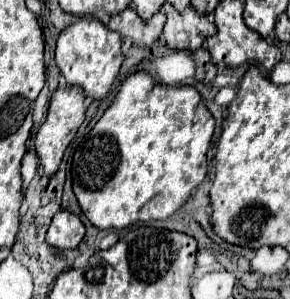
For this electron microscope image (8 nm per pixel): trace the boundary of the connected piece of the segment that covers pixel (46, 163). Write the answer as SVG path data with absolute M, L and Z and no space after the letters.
M58 87L50 99L50 107L48 107L48 115L44 125L40 127L38 135L36 135L36 155L40 159L42 171L46 177L52 177L58 171L58 165L62 161L62 155L68 147L68 143L74 139L78 127L84 121L84 93L80 87Z

